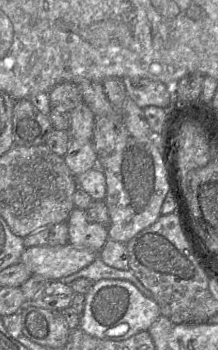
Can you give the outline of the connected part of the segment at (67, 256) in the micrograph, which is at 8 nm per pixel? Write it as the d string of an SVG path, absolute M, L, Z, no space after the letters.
M67 243L62 246L25 248L20 262L32 275L41 275L48 280L59 280L88 266L98 257L99 252Z

